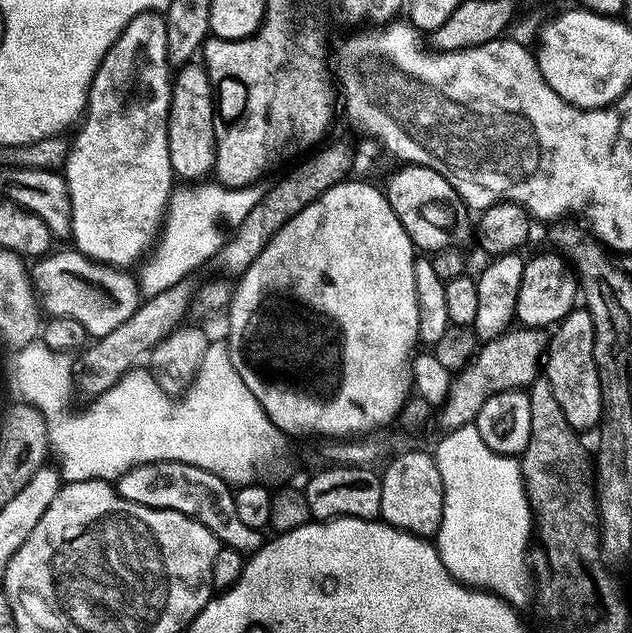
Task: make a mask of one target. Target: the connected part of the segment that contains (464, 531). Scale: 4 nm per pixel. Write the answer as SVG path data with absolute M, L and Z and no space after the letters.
M475 423L445 431L443 435L434 449L444 487L442 522L434 537L436 550L446 570L460 584L490 592L513 608L524 610L528 604L528 535L533 535L534 517L524 489L520 461L515 456L503 456L490 450L490 446L482 442L482 434L478 434Z

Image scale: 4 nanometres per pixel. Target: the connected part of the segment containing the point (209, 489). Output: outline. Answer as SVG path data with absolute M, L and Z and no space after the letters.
M159 460L149 464L139 464L126 470L126 474L122 474L114 481L114 487L119 496L130 502L138 502L138 506L174 510L178 514L186 514L190 518L202 522L202 526L206 526L206 530L210 530L210 534L214 534L214 538L220 541L223 547L251 554L257 552L266 539L265 533L261 529L251 528L240 521L238 510L234 510L233 485L226 483L222 478L218 478L218 474L214 474L210 470L202 470L198 466L190 466L186 462L178 462L177 460Z

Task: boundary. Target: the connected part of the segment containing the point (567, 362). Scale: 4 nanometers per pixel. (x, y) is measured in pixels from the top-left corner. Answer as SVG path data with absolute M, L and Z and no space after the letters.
M573 307L555 325L546 349L546 378L550 382L550 390L554 390L554 398L558 398L558 406L562 406L562 414L569 426L583 430L595 429L599 425L602 390L598 386L598 370L594 362L594 322L587 308Z

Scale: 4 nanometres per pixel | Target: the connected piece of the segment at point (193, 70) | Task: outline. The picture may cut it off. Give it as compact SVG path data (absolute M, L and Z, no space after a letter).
M189 62L175 73L172 80L172 101L168 107L168 149L170 150L170 166L177 177L204 178L213 171L216 163L216 135L214 134L214 118L216 117L216 98L212 94L212 83L208 70L200 62Z

